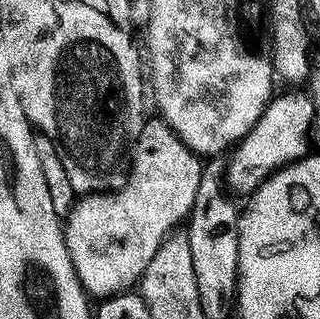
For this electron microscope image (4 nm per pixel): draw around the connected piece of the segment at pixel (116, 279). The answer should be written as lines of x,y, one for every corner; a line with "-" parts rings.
162,119
149,120
145,124
136,151
132,155
130,172
124,188
110,193
84,195
72,207
63,230
64,242
68,245
68,261
80,288
92,297
107,299
135,290
141,284
144,272
162,247
164,240
173,236
176,229
192,216
194,199
198,195
201,158
184,146
182,139

